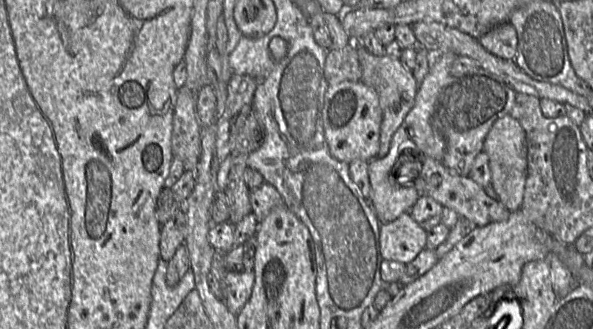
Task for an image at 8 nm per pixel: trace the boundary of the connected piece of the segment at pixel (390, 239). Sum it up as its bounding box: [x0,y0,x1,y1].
[379,212,427,263]

